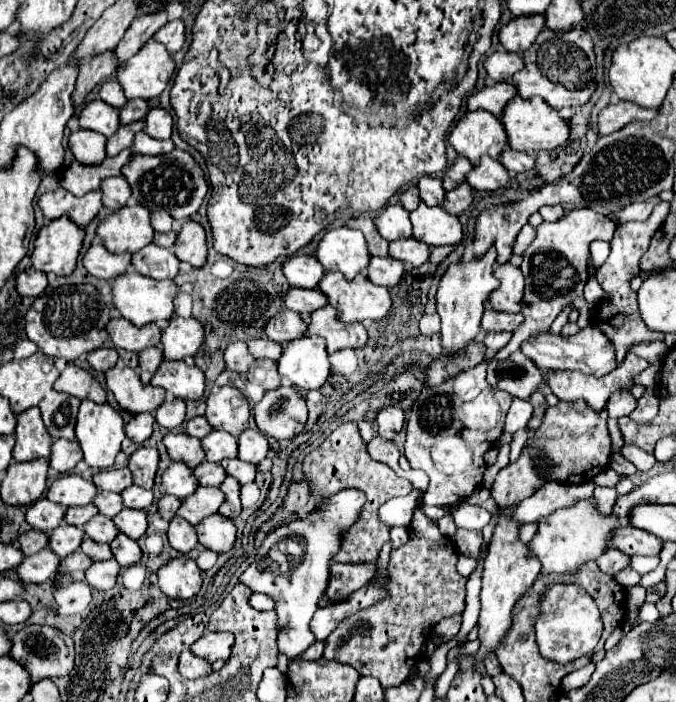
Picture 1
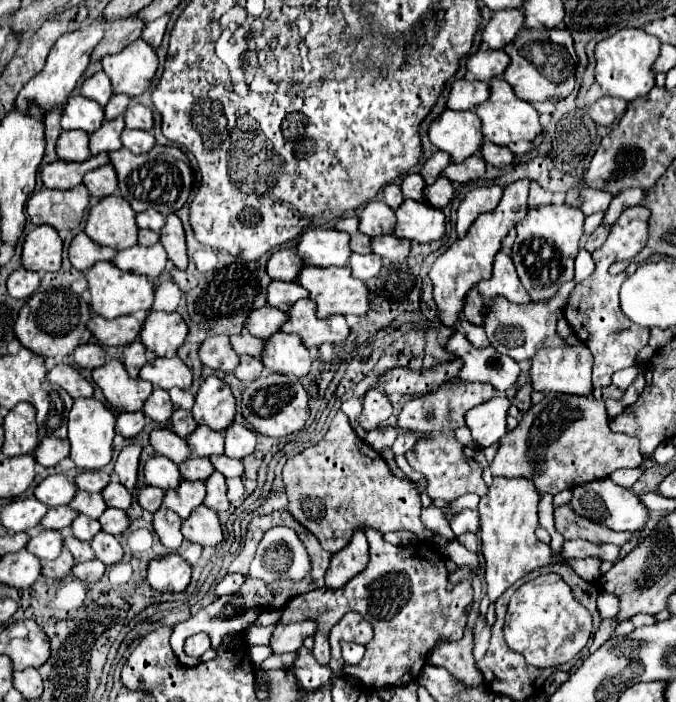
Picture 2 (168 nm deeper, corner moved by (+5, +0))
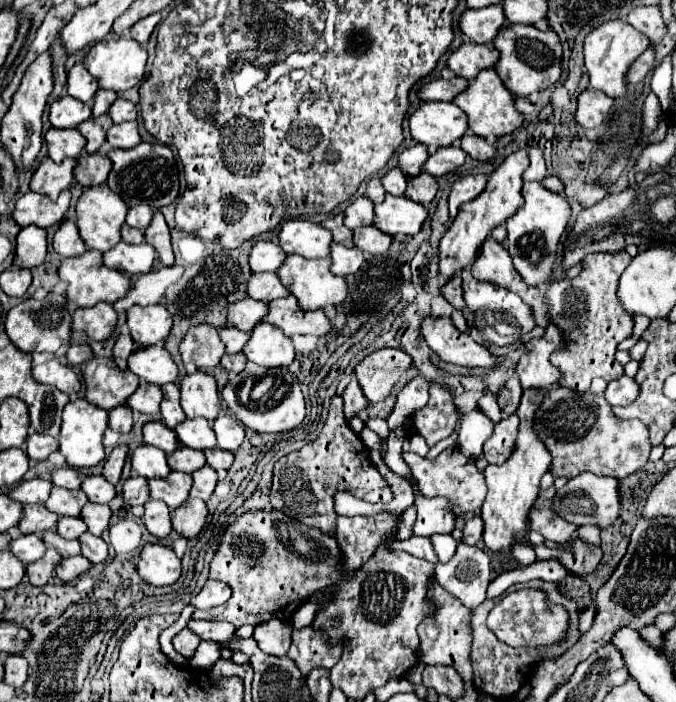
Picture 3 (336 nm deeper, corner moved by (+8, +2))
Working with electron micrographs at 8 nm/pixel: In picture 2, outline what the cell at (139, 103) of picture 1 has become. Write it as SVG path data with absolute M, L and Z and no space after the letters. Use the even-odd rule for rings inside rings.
M115 94L115 96L109 100L109 104L105 106L105 118L107 118L107 120L115 120L117 116L121 116L121 114L127 110L129 102L131 102L129 96Z

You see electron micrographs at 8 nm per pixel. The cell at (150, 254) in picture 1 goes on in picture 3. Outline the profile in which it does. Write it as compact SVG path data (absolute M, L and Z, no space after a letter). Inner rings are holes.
M118 242L112 250L108 250L104 254L104 264L112 270L120 270L126 272L130 276L140 276L152 270L156 260L156 252L152 246L146 244L126 244L126 242Z

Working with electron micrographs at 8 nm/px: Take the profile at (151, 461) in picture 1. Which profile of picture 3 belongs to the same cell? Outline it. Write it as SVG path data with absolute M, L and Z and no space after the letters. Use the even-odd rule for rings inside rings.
M122 444L122 446L116 446L116 448L110 452L110 456L106 458L102 476L104 476L110 484L116 484L116 482L120 480L122 466L124 466L124 460L126 460L126 452L128 452L128 448Z

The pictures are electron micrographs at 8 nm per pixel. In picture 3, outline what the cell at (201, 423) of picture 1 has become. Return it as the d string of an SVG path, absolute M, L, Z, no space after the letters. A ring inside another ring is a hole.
M162 400L162 404L160 404L160 416L162 416L162 422L168 428L176 428L186 418L186 414L180 408L180 404L174 402L174 400Z

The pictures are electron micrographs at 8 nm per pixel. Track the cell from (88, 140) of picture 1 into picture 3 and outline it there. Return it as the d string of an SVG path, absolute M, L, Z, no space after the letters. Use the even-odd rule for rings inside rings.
M50 128L44 140L48 146L48 156L54 162L62 162L64 158L78 158L86 146L86 138L74 128L70 130Z

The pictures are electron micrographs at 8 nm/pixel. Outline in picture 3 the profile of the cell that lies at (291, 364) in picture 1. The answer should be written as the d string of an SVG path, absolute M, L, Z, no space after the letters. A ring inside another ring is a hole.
M260 322L260 326L250 332L250 338L242 352L250 362L266 368L288 366L294 360L292 340L284 336L280 328L266 322Z

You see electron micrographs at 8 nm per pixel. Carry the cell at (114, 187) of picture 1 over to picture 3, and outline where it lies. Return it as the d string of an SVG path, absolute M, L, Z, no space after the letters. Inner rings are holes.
M82 154L82 156L76 160L74 178L76 178L78 184L82 184L84 188L88 188L88 186L98 186L98 184L104 184L104 182L106 182L110 168L112 168L112 162L110 162L108 156Z

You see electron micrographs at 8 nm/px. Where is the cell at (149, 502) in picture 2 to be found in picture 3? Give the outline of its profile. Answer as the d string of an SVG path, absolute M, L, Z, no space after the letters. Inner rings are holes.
M128 478L122 486L122 498L124 498L124 504L126 506L134 506L134 504L144 504L148 498L150 498L150 492L148 492L148 482L146 478Z

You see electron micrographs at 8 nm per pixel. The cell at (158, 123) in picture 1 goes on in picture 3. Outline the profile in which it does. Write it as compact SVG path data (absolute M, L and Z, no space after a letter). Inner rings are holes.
M118 98L118 100L112 104L112 108L108 110L108 116L114 120L114 124L128 122L128 120L136 120L136 106L134 106L130 100Z

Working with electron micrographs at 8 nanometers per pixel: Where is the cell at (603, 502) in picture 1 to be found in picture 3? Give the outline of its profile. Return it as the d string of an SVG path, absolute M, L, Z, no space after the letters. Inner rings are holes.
M584 472L580 476L568 480L564 488L556 490L556 496L552 500L552 512L576 526L582 526L586 522L588 524L596 522L596 524L600 524L600 528L610 528L620 512L618 480L616 478L600 478L600 476Z

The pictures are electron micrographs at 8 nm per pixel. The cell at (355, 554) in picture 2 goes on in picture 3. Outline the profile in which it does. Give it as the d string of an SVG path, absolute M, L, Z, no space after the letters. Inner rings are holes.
M378 512L376 516L336 518L336 540L342 550L342 566L346 572L358 570L392 534L398 532L400 520L390 512Z

